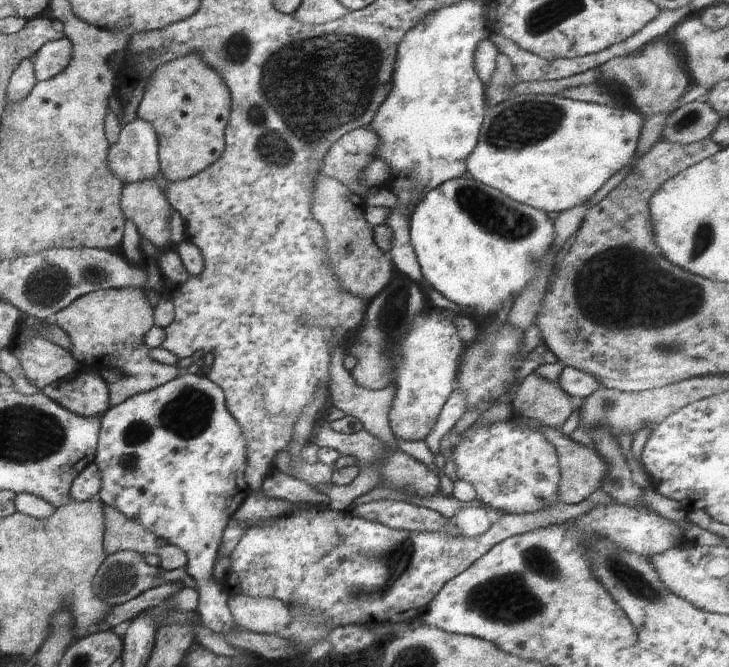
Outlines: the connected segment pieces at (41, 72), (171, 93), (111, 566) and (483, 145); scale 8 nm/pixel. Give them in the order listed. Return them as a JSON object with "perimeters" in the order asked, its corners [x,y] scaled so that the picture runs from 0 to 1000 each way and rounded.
{"perimeters":[[[[91,55],[64,63],[45,87],[47,111],[52,121],[81,112],[97,91],[99,63]]],[[[269,79],[215,102],[204,115],[188,162],[188,175],[210,187],[218,213],[218,247],[233,274],[269,264],[305,234],[316,169],[313,130]]],[[[163,825],[152,832],[145,832],[137,844],[136,853],[128,867],[130,894],[140,898],[151,910],[170,906],[203,883],[225,874],[219,867],[219,849],[203,847],[193,831],[184,826]]],[[[730,139],[708,142],[700,148],[691,148],[682,157],[667,159],[663,184],[657,192],[654,217],[650,220],[647,231],[643,231],[639,238],[641,262],[658,271],[661,276],[683,283],[712,304],[745,315],[749,319],[770,319],[793,307],[801,307],[822,282],[826,282],[837,270],[838,264],[842,264],[845,258],[856,252],[859,246],[864,246],[864,240],[871,237],[870,231],[874,228],[877,201],[879,199],[882,183],[883,177],[875,166],[856,160],[850,162],[849,156],[822,157],[804,151],[789,151],[768,142],[737,142]]]]}

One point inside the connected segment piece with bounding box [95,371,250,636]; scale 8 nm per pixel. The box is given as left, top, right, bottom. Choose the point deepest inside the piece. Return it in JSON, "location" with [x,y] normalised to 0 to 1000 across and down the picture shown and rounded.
{"location":[237,688]}

